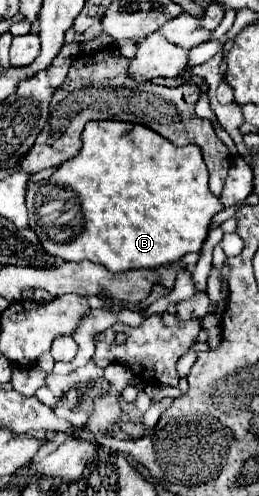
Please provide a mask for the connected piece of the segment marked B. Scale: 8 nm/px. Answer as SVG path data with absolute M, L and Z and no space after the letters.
M100 120L100 122L88 122L82 134L82 150L76 158L66 160L48 180L40 180L28 186L28 194L26 194L26 208L28 208L28 220L30 220L30 228L38 234L44 250L52 256L58 256L62 260L74 260L74 262L82 262L82 260L90 260L96 264L106 266L110 272L118 274L118 272L126 272L126 270L134 270L134 268L158 268L158 266L166 266L172 262L178 262L184 254L190 252L200 252L206 234L210 230L210 222L212 218L224 210L222 202L218 196L214 196L208 188L208 170L206 164L202 160L202 152L198 150L198 146L174 146L170 140L162 138L160 134L156 134L154 130L148 130L146 126L140 124L130 124L130 122L118 122L118 120Z

